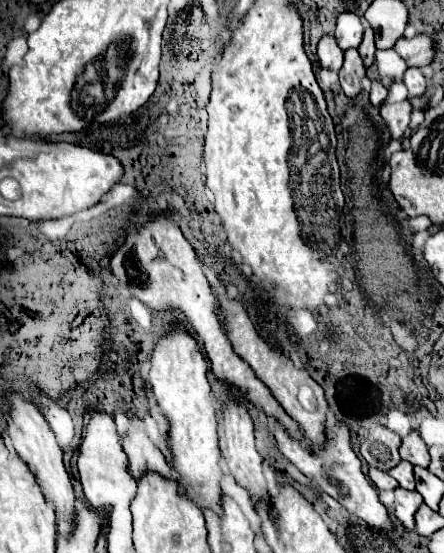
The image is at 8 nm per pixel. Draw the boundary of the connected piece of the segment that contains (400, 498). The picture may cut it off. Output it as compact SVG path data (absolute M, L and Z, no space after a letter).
M401 487L395 489L395 517L405 531L413 529L415 525L413 515L421 503L423 503L423 497L417 491L405 491Z

